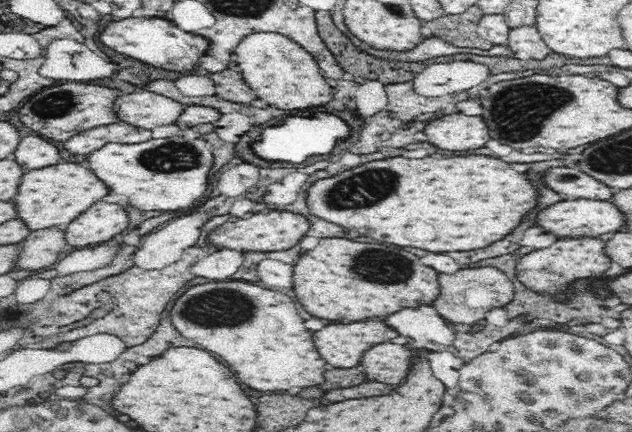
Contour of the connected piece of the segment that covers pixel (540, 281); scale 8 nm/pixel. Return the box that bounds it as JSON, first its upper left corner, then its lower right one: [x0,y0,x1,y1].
[515,238,610,302]

